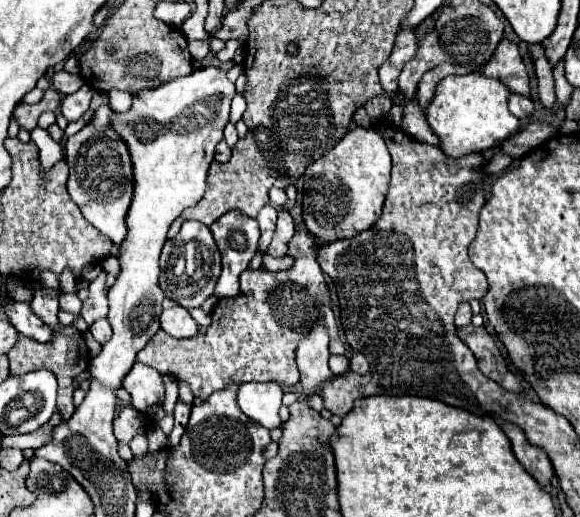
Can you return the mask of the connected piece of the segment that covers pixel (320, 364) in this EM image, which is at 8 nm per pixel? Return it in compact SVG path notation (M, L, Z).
M322 319L314 323L310 333L300 339L296 349L296 363L300 369L302 387L320 387L324 381L332 379L332 371L328 367L328 331Z

